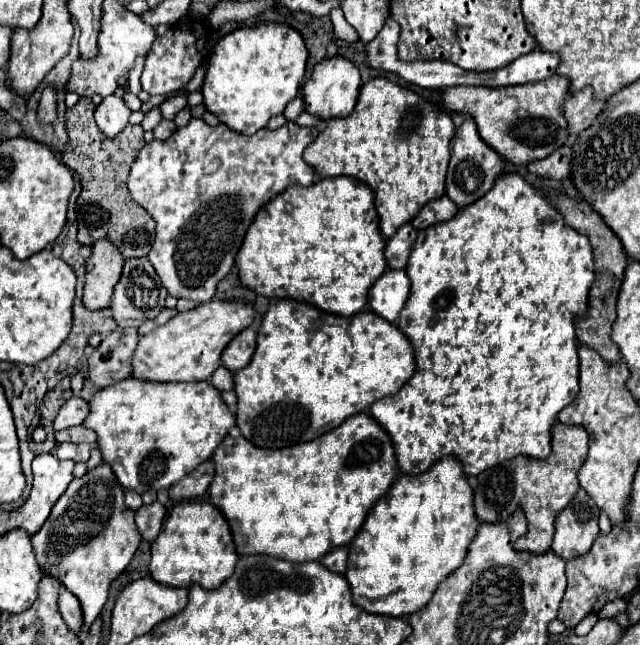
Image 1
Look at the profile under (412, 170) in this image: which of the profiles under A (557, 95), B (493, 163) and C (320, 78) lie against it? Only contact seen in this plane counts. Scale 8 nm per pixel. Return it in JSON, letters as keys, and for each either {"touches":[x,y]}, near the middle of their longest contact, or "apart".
{"A":{"touches":[444,108]},"B":{"touches":[449,161]},"C":{"touches":[351,111]}}

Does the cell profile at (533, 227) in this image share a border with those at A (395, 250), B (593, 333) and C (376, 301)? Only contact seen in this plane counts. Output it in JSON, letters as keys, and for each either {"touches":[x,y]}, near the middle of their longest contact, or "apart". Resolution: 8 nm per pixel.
{"A":{"touches":[411,249]},"B":{"touches":[592,257]},"C":{"touches":[408,296]}}

